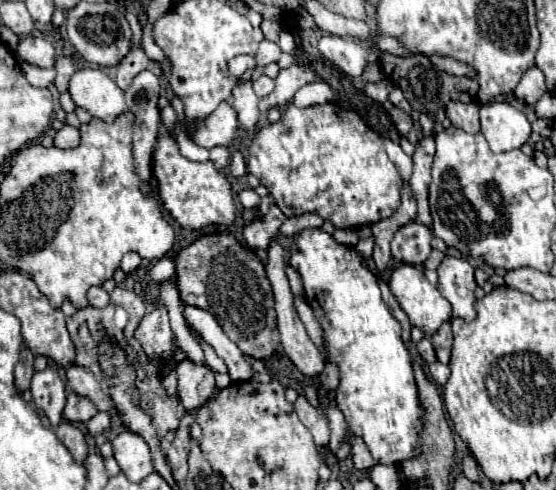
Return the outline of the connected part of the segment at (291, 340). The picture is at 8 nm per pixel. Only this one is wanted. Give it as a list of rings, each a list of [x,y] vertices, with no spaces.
[[[273,239],[271,245],[269,245],[269,257],[267,257],[267,263],[265,263],[265,271],[267,271],[267,277],[273,285],[273,295],[275,295],[275,311],[277,311],[277,327],[279,327],[279,333],[281,333],[281,347],[285,349],[287,357],[295,363],[295,367],[305,375],[305,377],[319,377],[323,373],[323,367],[325,367],[325,361],[319,353],[319,349],[313,345],[313,341],[307,337],[307,331],[301,323],[301,319],[297,317],[297,311],[293,307],[293,295],[291,295],[291,289],[289,289],[289,281],[287,281],[287,275],[285,275],[285,255],[283,255],[283,247]]]

